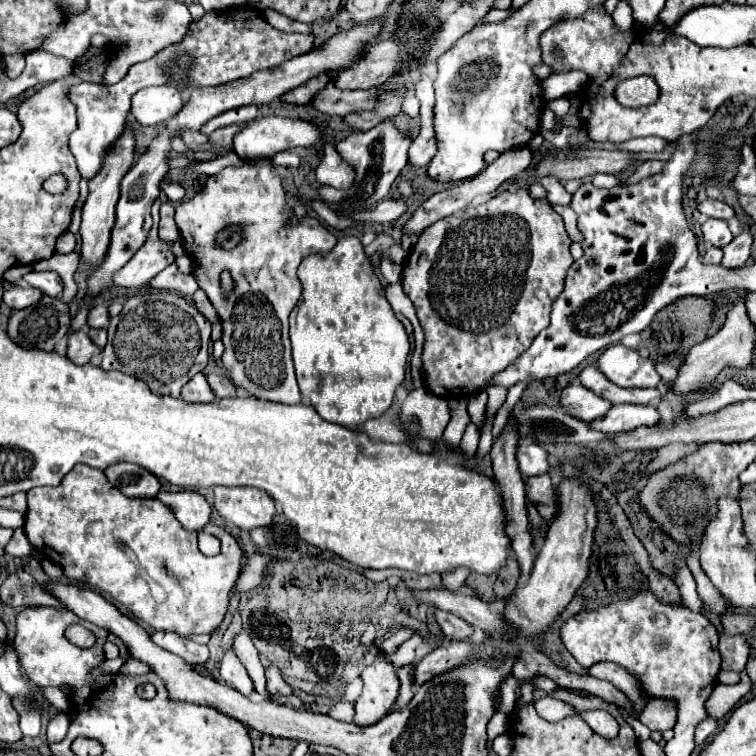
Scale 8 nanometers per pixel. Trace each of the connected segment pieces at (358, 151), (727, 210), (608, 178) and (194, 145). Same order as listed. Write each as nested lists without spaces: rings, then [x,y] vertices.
[[[380,122],[378,126],[370,128],[368,132],[352,132],[348,138],[338,142],[336,150],[340,152],[340,156],[346,162],[356,166],[356,172],[358,172],[356,182],[352,184],[350,190],[320,188],[318,190],[320,200],[324,204],[328,204],[330,208],[336,208],[336,210],[364,210],[364,208],[372,208],[382,198],[386,198],[392,182],[396,180],[396,176],[404,168],[404,164],[408,160],[408,146],[410,146],[410,138],[404,136],[400,130],[396,130],[392,126],[392,122]]]
[[[706,198],[704,202],[698,204],[698,210],[700,210],[702,214],[710,216],[710,218],[720,218],[720,220],[730,220],[730,218],[734,218],[734,210],[732,210],[728,204],[720,202],[720,200],[710,200],[710,198]]]
[[[602,173],[594,174],[591,178],[592,183],[597,188],[612,188],[615,186],[619,186],[625,182],[625,180],[622,178],[620,178],[619,180],[619,178],[614,175]]]
[[[184,130],[182,134],[182,140],[184,144],[190,148],[190,150],[210,150],[212,146],[208,144],[208,138],[200,132],[192,132],[192,130]]]

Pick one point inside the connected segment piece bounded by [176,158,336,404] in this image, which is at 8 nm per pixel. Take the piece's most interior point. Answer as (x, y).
(254, 317)

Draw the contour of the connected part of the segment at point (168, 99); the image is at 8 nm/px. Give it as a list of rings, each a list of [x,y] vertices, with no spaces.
[[[164,84],[164,86],[150,86],[132,96],[132,116],[144,124],[144,126],[154,126],[162,120],[168,120],[176,116],[182,108],[182,98],[180,92],[174,84]]]

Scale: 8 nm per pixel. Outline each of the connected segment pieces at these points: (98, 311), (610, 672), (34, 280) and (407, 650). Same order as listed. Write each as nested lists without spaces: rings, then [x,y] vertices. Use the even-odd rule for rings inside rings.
[[[96,304],[96,306],[90,310],[88,326],[90,326],[90,328],[106,328],[108,322],[110,322],[108,306],[106,306],[106,304]]]
[[[598,662],[594,664],[590,670],[588,670],[590,676],[596,676],[596,678],[602,678],[610,684],[614,684],[620,692],[628,694],[630,700],[632,700],[632,706],[634,706],[634,712],[640,714],[644,710],[644,704],[648,702],[644,696],[640,696],[638,692],[638,682],[624,670],[620,668],[618,664],[612,664],[612,662]]]
[[[28,272],[24,276],[24,282],[42,290],[46,296],[60,296],[62,292],[62,280],[56,272]]]
[[[415,633],[409,640],[402,643],[392,657],[392,664],[395,669],[415,662],[416,646],[422,643],[422,637]]]

